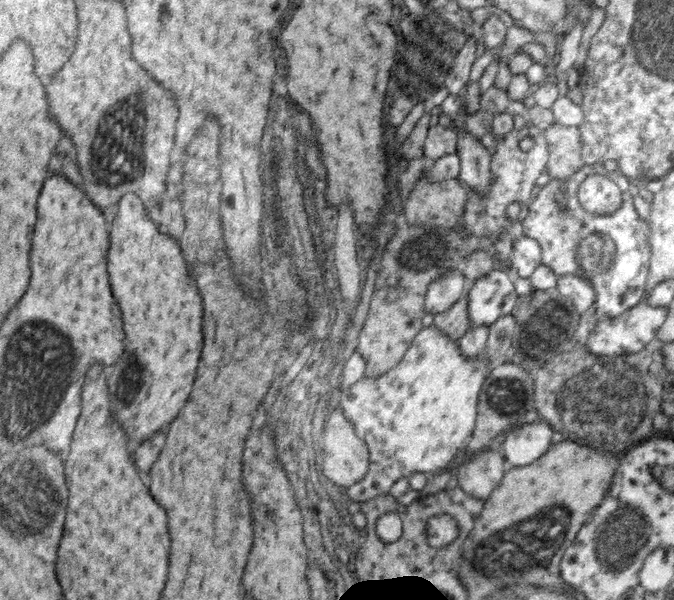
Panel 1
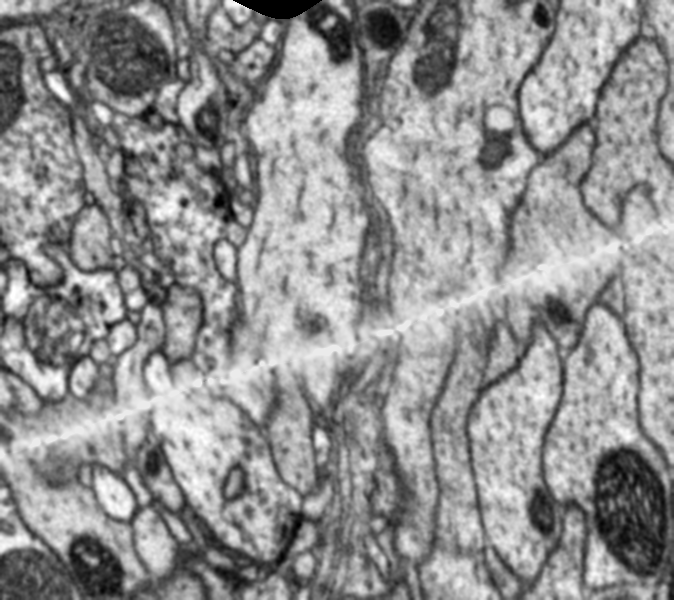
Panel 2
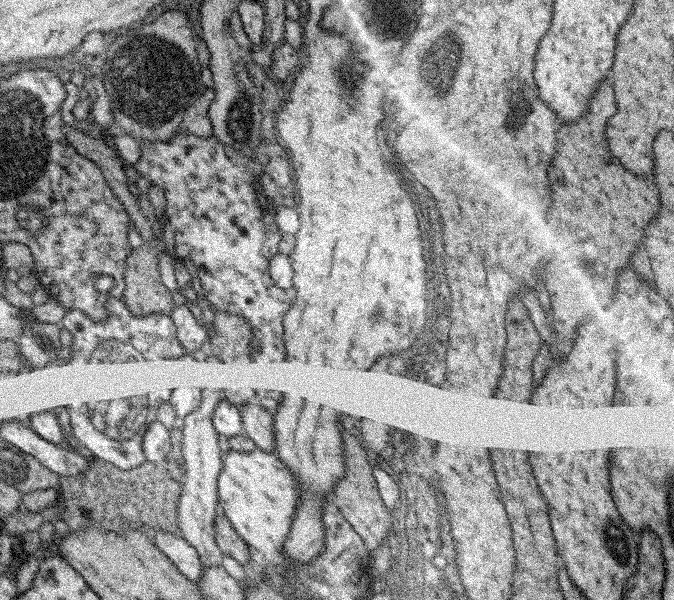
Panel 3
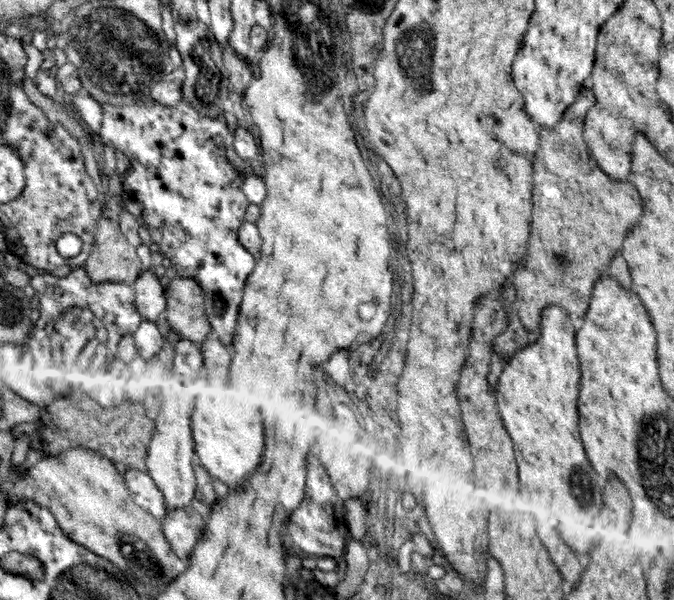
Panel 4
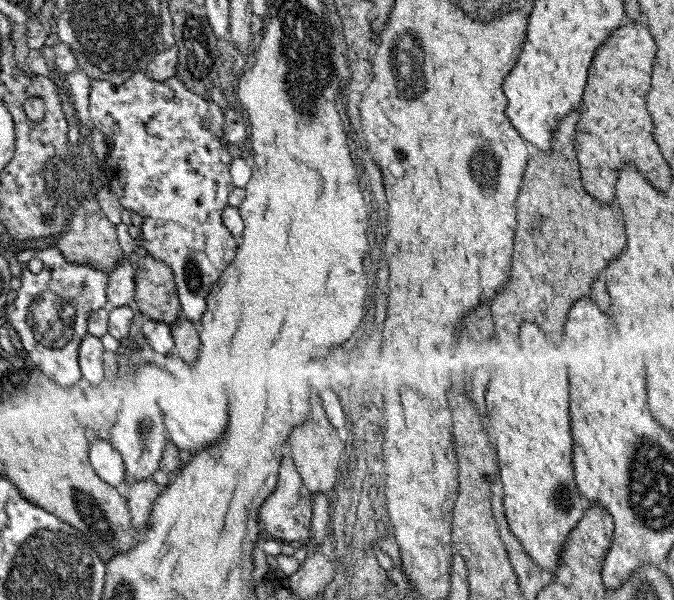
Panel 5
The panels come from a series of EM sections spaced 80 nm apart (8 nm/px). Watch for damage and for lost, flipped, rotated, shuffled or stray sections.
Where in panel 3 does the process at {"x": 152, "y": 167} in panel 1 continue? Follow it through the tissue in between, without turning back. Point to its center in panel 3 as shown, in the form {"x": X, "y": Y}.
{"x": 599, "y": 216}

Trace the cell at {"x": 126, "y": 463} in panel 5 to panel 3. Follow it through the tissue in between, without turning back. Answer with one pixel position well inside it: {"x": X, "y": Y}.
{"x": 196, "y": 505}

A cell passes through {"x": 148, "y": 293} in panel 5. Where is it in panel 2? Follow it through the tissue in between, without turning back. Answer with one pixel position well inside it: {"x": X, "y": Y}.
{"x": 182, "y": 315}

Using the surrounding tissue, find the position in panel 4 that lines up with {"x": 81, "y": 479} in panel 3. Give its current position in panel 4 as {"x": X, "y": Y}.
{"x": 57, "y": 415}

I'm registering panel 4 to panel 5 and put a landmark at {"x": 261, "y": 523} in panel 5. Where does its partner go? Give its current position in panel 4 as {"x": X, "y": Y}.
{"x": 297, "y": 540}

